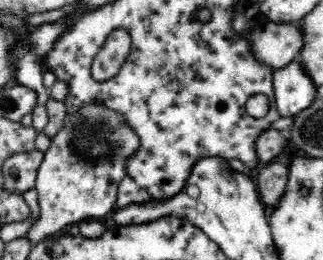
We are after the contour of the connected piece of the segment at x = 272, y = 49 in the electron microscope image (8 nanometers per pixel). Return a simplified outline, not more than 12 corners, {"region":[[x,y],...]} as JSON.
{"region":[[262,20],[249,35],[259,62],[273,69],[300,57],[301,21]]}

